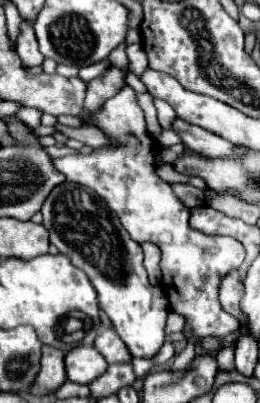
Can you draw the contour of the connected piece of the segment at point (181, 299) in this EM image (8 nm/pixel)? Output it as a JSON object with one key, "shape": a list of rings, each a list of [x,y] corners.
{"shape":[[[124,85],[112,99],[108,99],[102,111],[98,111],[94,123],[106,135],[114,137],[120,145],[116,149],[96,149],[90,155],[76,153],[62,159],[54,159],[56,169],[64,173],[68,181],[80,183],[96,191],[120,217],[120,223],[134,241],[154,241],[160,245],[160,265],[164,275],[162,289],[166,291],[172,311],[186,317],[186,337],[194,333],[196,337],[214,335],[216,339],[224,339],[226,335],[236,333],[238,321],[220,307],[218,285],[228,271],[242,265],[242,245],[232,237],[202,235],[200,231],[194,231],[188,225],[190,209],[178,201],[170,183],[158,179],[158,175],[154,173],[154,141],[146,133],[144,111],[138,105],[132,87]]]}

